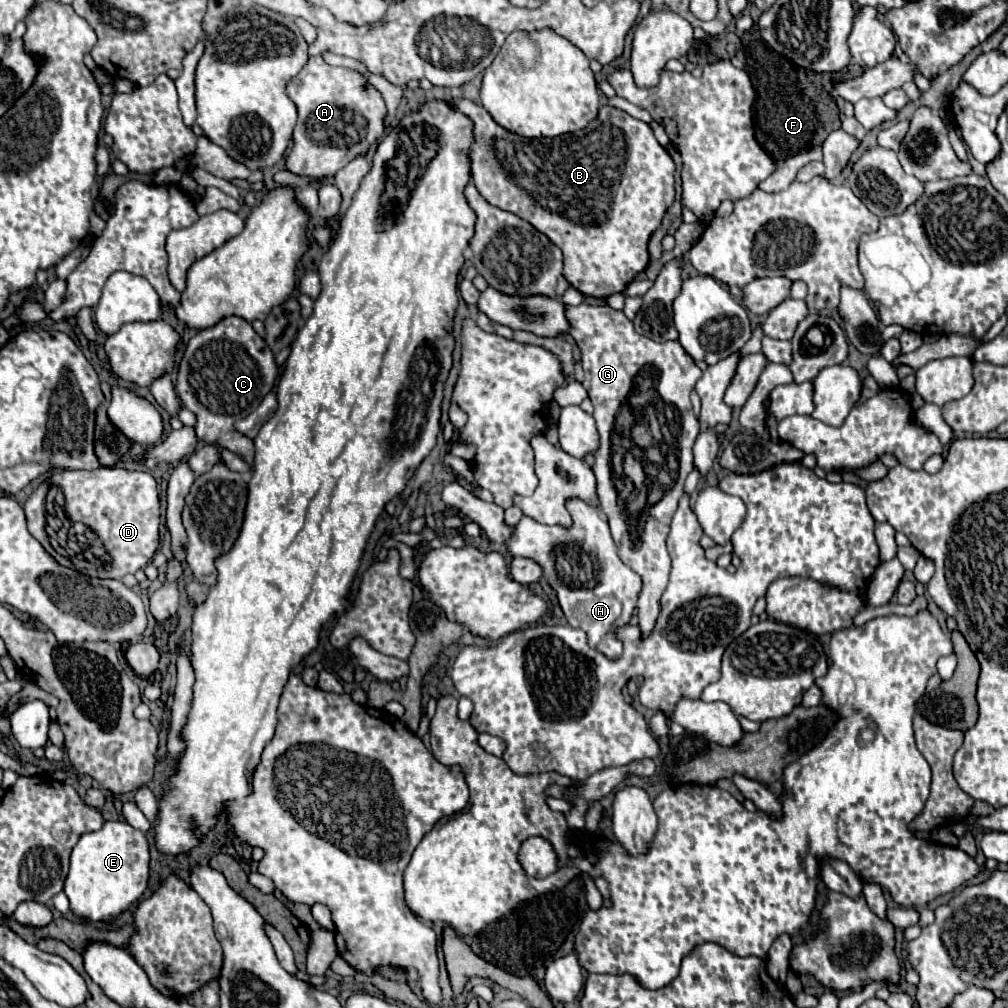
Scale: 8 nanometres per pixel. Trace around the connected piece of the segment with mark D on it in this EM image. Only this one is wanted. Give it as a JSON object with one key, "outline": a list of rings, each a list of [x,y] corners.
{"outline":[[[100,466],[96,470],[58,470],[28,496],[24,512],[30,534],[44,546],[44,550],[62,566],[80,570],[86,576],[120,580],[122,576],[144,568],[160,546],[160,498],[156,480],[148,472],[130,472],[118,466]]]}

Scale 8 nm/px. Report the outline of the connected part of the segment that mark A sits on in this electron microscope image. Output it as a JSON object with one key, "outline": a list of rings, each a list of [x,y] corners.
{"outline":[[[320,56],[310,58],[308,64],[290,80],[290,88],[286,88],[286,92],[298,108],[298,122],[296,122],[294,136],[292,136],[294,144],[286,158],[286,168],[292,174],[298,174],[310,180],[318,180],[318,178],[332,180],[340,168],[352,162],[352,158],[358,158],[360,154],[364,154],[370,148],[370,144],[374,144],[386,132],[384,118],[388,110],[386,110],[384,98],[370,82],[368,86],[364,86],[364,82],[368,82],[364,74],[350,70],[350,68],[330,66]]]}

